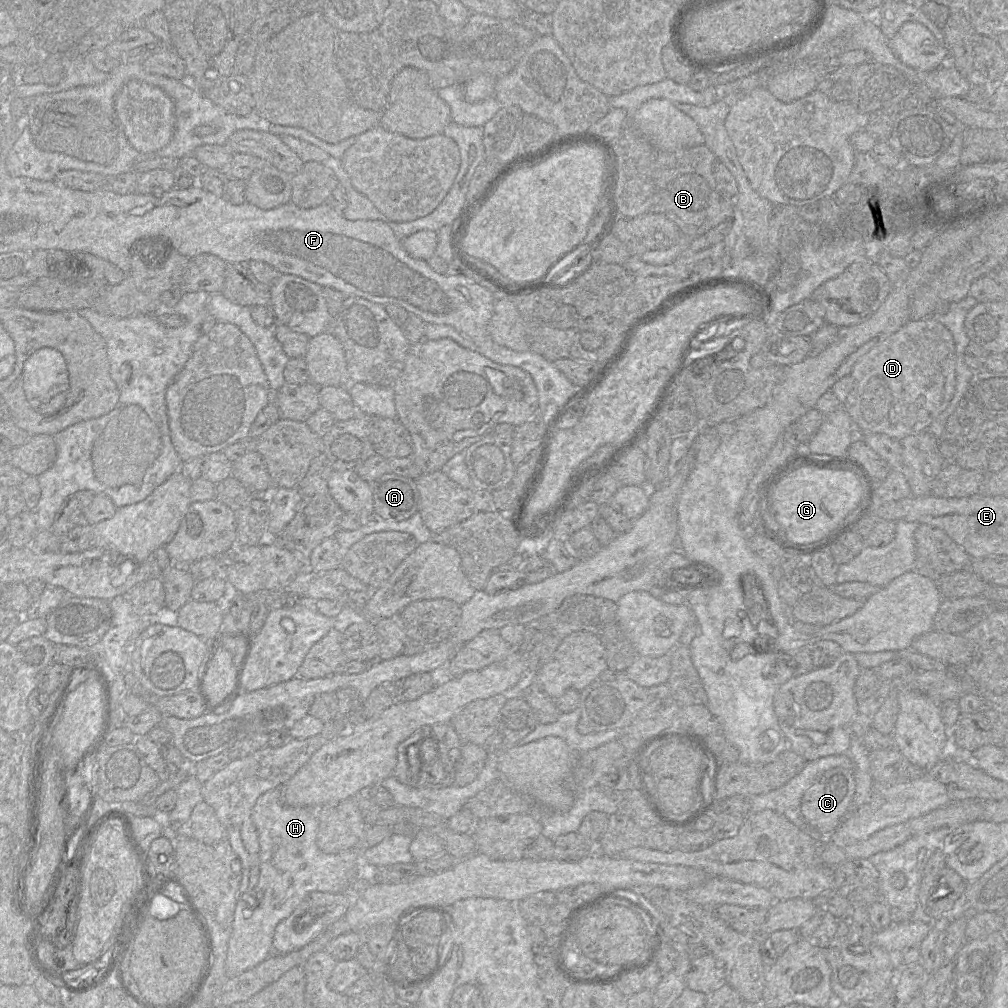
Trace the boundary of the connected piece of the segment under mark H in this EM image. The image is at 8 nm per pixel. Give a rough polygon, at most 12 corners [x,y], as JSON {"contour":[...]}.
{"contour":[[261,795],[259,856],[226,839],[242,879],[225,961],[235,977],[273,953],[311,892],[349,892],[357,850],[325,854],[317,809]]}

